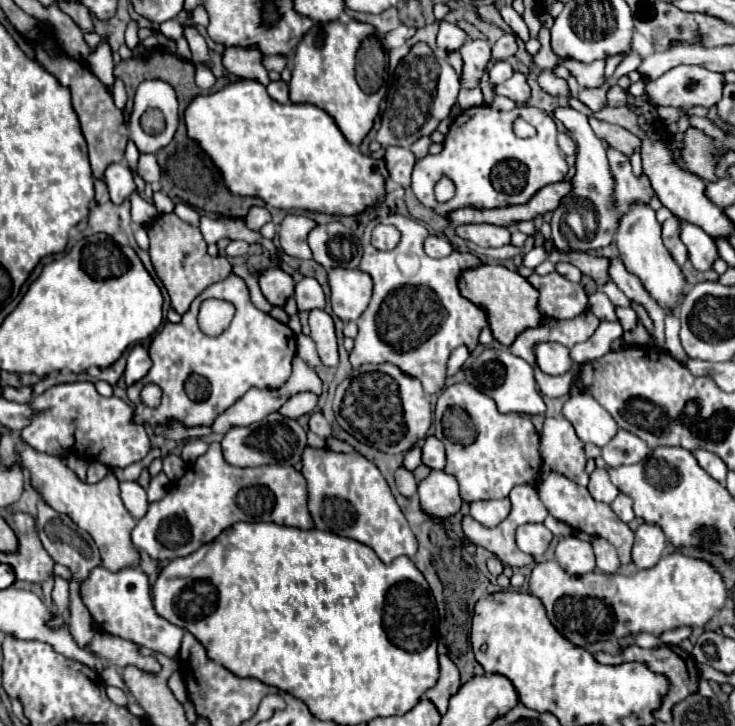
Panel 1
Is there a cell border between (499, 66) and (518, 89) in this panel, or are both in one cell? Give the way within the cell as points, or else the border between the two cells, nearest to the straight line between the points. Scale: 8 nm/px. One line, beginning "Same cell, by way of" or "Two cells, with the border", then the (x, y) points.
Two cells, with the border (492, 87), (495, 87), (496, 85), (499, 85), (500, 83), (507, 81), (509, 78), (512, 78), (513, 74), (515, 74), (516, 72)

